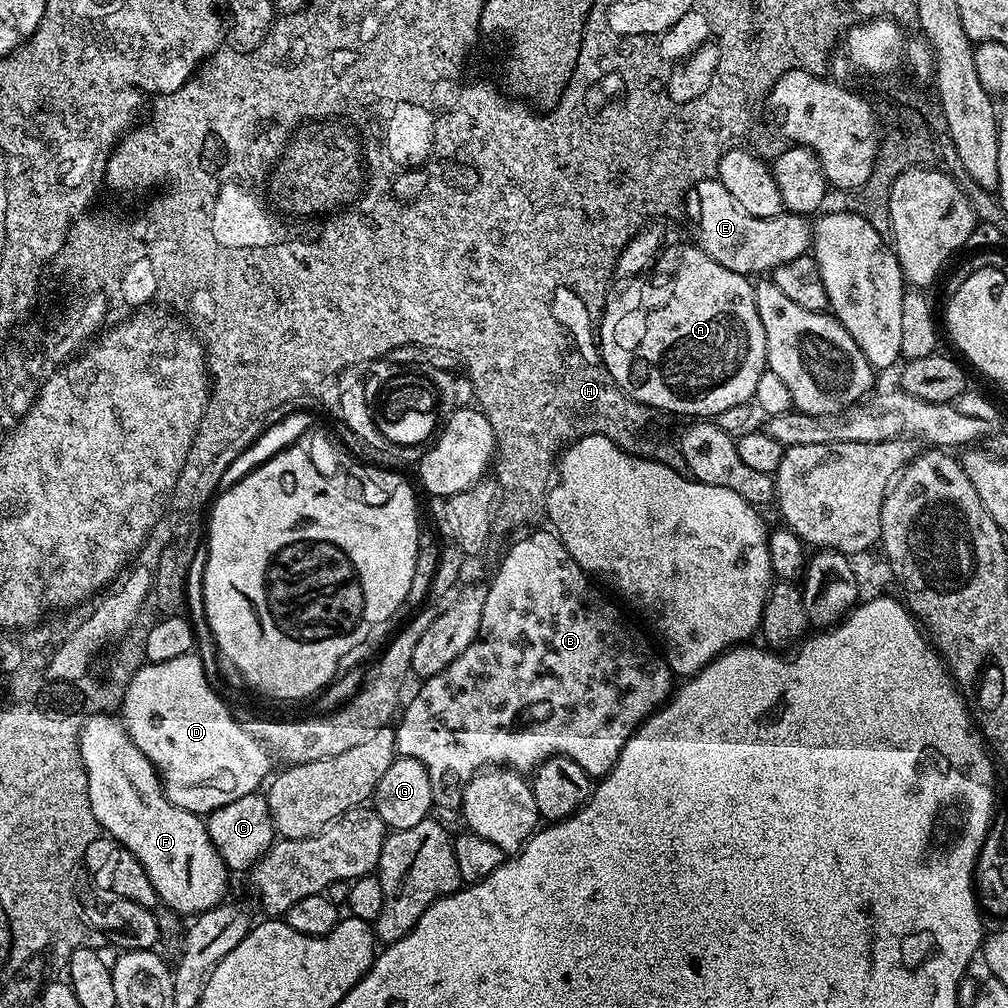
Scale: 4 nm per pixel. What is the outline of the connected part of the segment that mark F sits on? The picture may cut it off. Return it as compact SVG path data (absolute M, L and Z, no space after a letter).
M112 714L89 717L80 732L80 757L88 775L90 810L94 818L107 835L126 846L130 854L142 862L142 870L146 870L150 886L154 886L156 899L163 907L174 910L182 918L188 918L193 914L209 912L227 897L224 895L228 892L230 870L212 844L207 823L197 813L182 810L168 801L159 775L142 750L134 746L123 719L115 720Z

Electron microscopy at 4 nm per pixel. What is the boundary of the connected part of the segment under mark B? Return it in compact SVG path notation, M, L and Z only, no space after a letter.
M532 530L529 536L524 536L504 557L500 560L500 569L496 572L496 577L493 578L492 584L487 585L488 593L486 594L486 606L482 606L482 626L480 627L480 632L476 636L475 642L470 646L466 646L466 650L462 650L462 654L458 654L458 658L454 658L454 662L450 662L450 666L446 666L446 670L442 670L438 674L427 677L423 681L424 684L416 693L412 696L412 701L405 703L402 708L402 715L399 717L398 723L395 725L396 730L396 755L397 757L406 757L410 759L417 759L418 762L425 767L426 774L429 775L430 780L430 790L433 794L432 803L437 809L440 808L453 808L453 810L459 809L460 799L464 793L464 787L470 783L480 772L484 771L486 768L491 768L493 766L503 766L505 768L512 769L513 772L519 772L521 774L531 773L535 768L541 764L544 760L549 760L552 756L565 756L570 758L574 762L578 762L578 766L582 766L582 770L586 770L586 774L593 778L602 778L609 770L613 768L618 762L618 754L622 754L622 746L626 746L628 739L636 732L636 729L652 715L653 712L659 712L661 708L664 707L668 702L669 696L672 695L674 691L674 677L672 671L668 668L668 663L665 662L663 655L654 647L653 641L649 639L647 635L643 636L640 632L635 632L634 629L628 625L628 620L626 617L620 613L620 608L616 604L611 604L598 589L595 588L593 581L590 579L587 572L584 572L578 566L578 562L574 562L574 558L570 558L570 554L566 550L566 546L561 542L560 537L556 535L555 532L551 530L545 530L545 532L536 532L540 530Z

